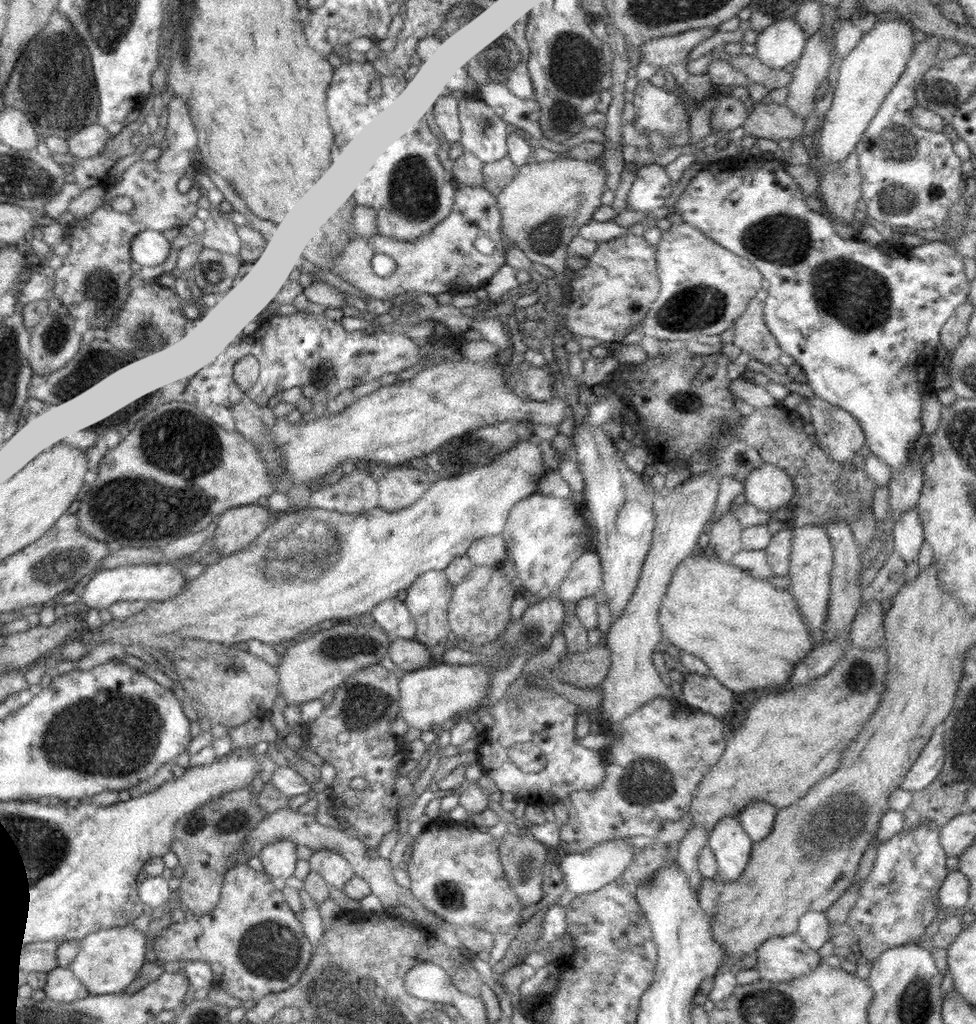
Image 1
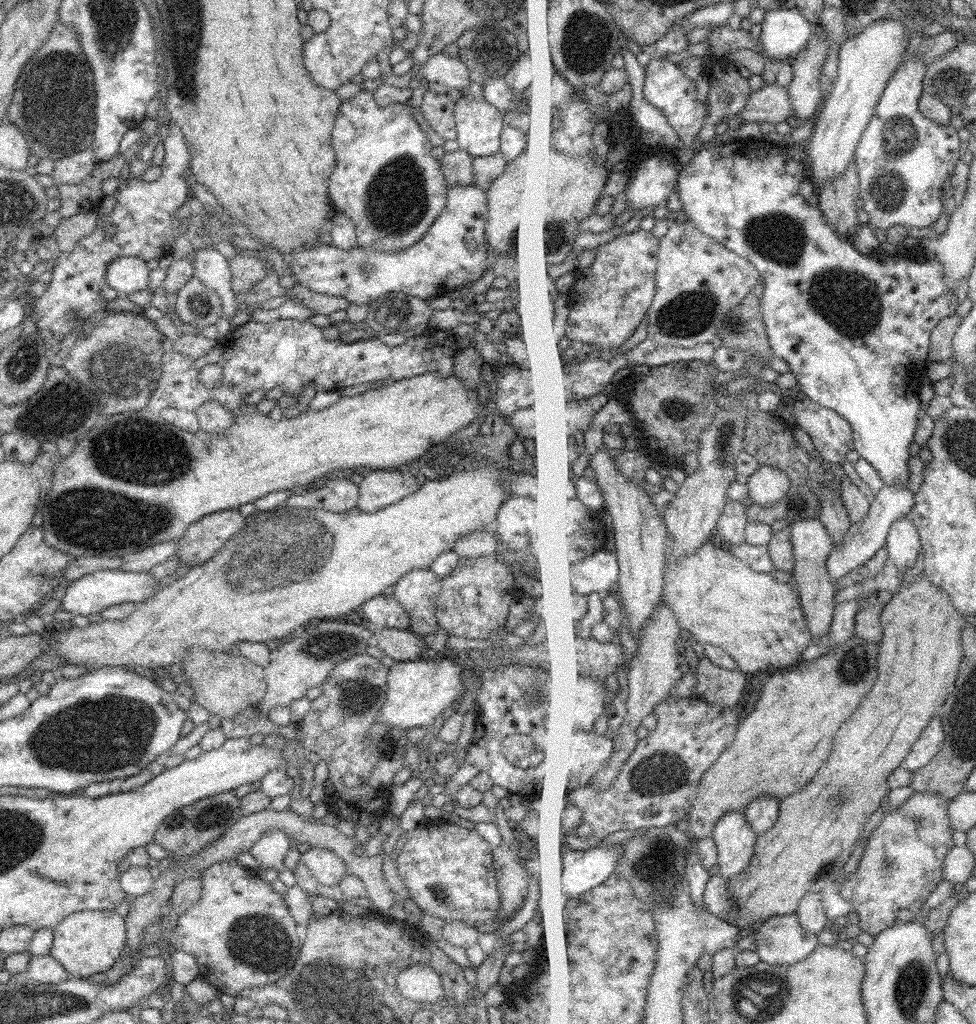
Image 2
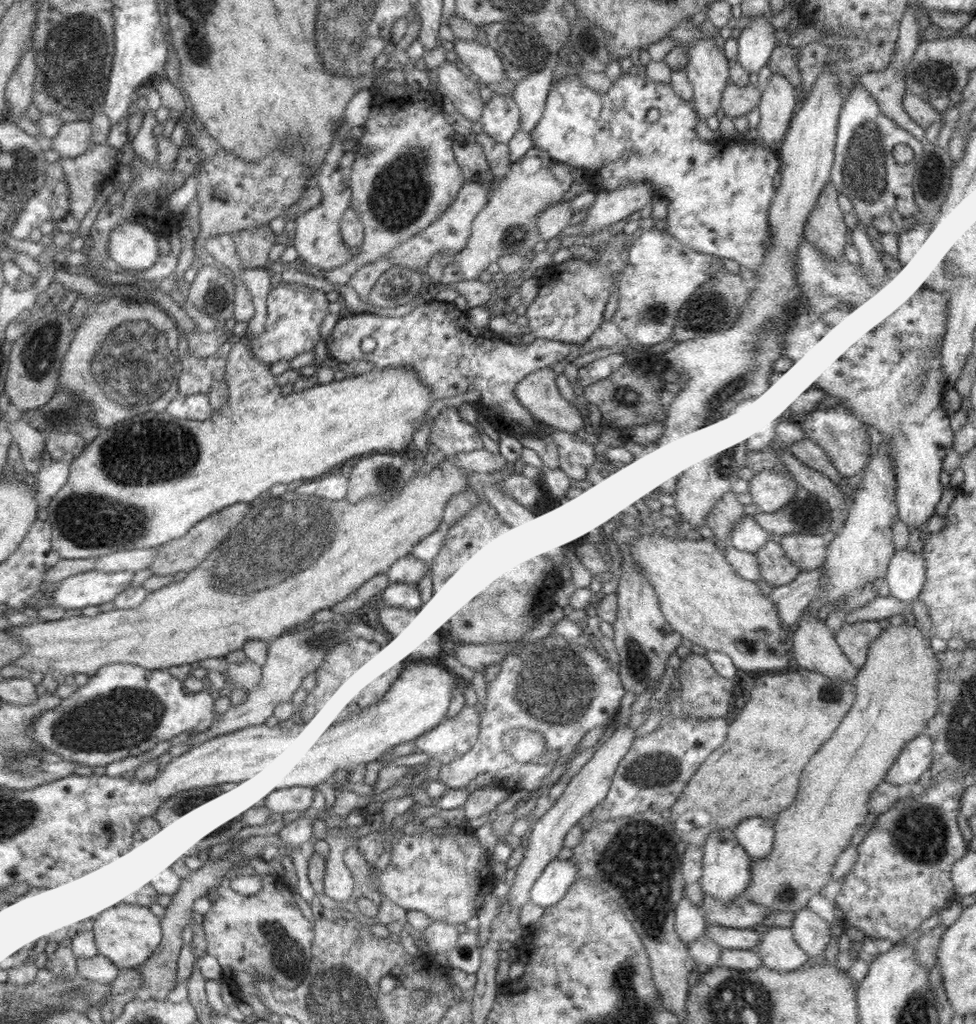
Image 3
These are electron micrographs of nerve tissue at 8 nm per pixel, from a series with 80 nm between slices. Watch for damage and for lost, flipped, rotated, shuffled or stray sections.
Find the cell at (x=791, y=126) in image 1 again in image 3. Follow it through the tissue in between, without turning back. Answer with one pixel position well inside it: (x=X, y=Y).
(x=733, y=101)

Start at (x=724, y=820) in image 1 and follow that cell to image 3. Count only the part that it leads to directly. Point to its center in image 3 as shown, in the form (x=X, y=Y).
(x=726, y=865)

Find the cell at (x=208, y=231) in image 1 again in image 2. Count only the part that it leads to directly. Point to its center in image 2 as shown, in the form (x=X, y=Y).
(x=210, y=267)

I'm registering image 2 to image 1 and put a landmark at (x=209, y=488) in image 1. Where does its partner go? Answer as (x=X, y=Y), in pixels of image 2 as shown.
(x=179, y=494)

